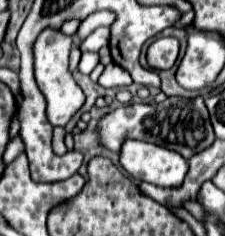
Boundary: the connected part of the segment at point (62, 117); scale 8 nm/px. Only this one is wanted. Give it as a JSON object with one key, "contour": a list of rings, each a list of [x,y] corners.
{"contour":[[[46,29],[40,33],[36,45],[34,45],[34,75],[36,83],[46,97],[46,117],[54,127],[66,127],[66,123],[74,117],[74,113],[84,105],[84,93],[74,81],[72,73],[68,71],[68,53],[72,47],[72,37],[62,35],[56,29]]]}

